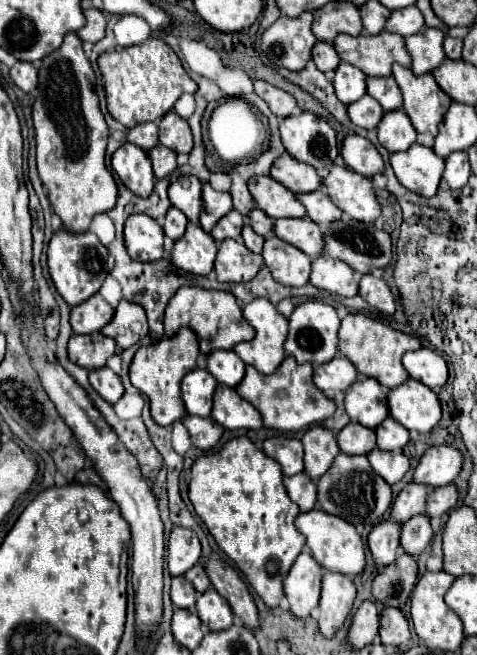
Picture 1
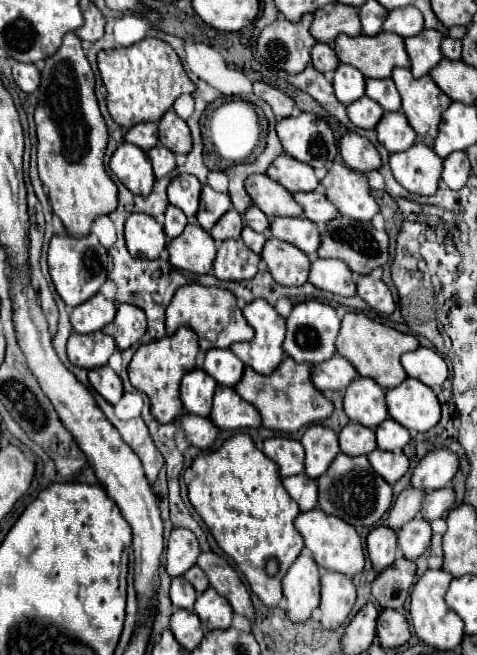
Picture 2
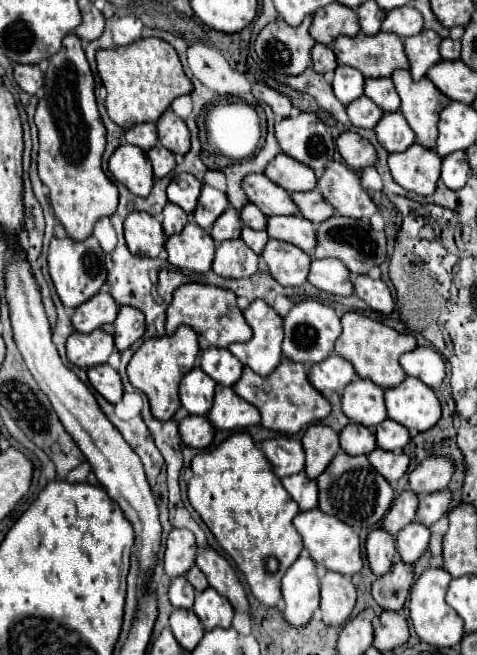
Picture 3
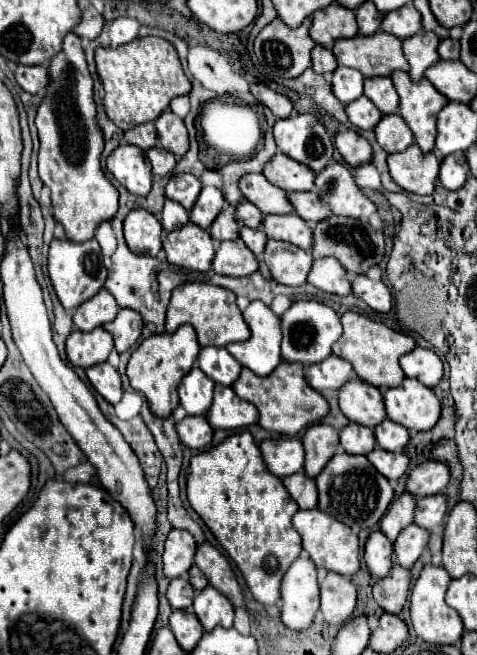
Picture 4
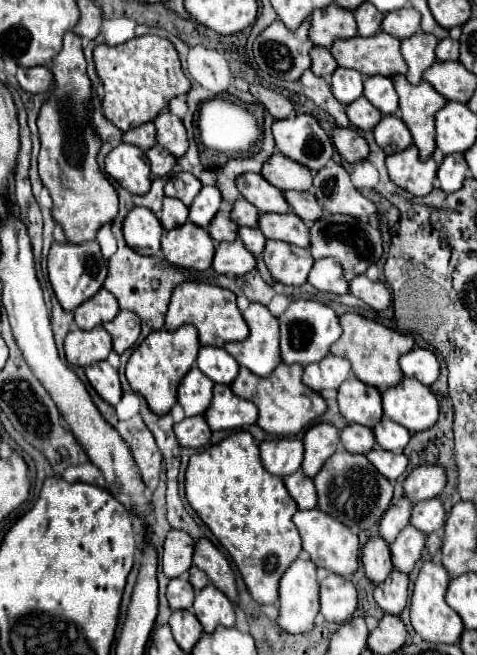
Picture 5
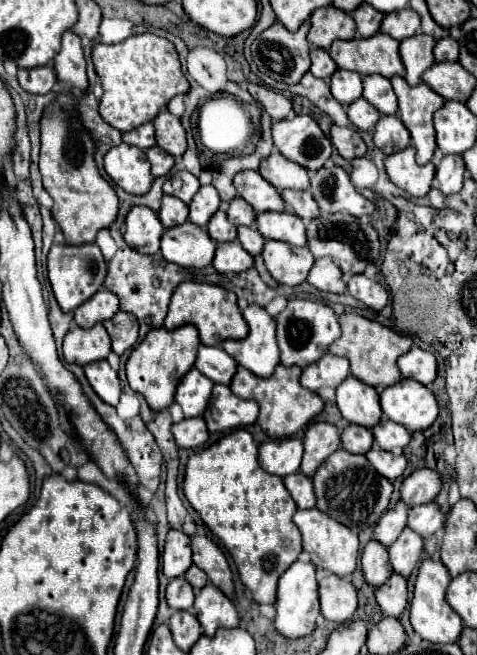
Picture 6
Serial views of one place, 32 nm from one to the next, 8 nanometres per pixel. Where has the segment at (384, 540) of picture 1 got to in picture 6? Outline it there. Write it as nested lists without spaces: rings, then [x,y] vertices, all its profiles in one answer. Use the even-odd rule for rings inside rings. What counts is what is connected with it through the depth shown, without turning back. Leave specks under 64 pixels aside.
[[[370,540],[362,550],[362,570],[370,586],[384,584],[392,574],[388,548],[384,544],[378,544],[376,540]]]

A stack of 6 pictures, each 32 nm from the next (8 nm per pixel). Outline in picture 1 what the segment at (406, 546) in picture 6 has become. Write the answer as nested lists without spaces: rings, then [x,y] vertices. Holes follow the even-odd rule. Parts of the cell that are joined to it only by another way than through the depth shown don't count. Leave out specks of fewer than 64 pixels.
[[[416,514],[402,524],[400,544],[408,554],[418,556],[430,544],[432,536],[434,536],[434,530],[430,526],[430,518],[426,514]]]

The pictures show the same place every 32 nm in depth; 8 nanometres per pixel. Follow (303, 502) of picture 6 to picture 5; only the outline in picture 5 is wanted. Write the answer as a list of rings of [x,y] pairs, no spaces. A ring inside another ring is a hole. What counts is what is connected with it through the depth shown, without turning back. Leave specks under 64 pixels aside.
[[[294,472],[292,476],[284,478],[284,486],[288,488],[290,496],[296,500],[300,510],[306,508],[316,508],[316,488],[312,478],[304,476],[304,472]]]

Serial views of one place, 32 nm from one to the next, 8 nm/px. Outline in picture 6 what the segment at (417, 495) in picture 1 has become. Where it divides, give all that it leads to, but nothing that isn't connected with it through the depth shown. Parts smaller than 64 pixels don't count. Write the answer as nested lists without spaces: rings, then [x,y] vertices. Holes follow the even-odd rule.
[[[398,500],[388,512],[378,520],[376,524],[376,540],[380,540],[384,546],[390,546],[398,534],[406,528],[406,518],[408,518],[410,506],[402,500]]]

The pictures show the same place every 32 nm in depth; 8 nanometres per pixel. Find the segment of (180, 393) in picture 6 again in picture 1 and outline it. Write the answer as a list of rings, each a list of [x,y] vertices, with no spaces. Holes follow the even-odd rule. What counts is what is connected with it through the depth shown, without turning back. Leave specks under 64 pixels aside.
[[[196,368],[184,376],[182,400],[190,416],[210,416],[216,384],[216,378],[206,368]]]

